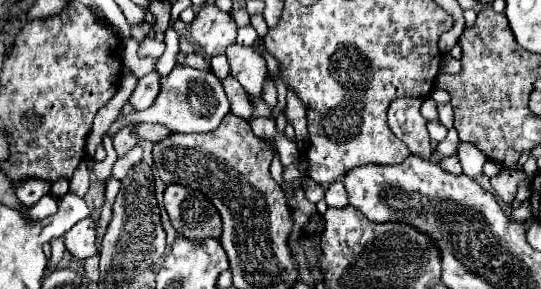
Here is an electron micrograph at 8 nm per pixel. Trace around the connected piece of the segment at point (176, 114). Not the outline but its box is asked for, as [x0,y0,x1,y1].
[109,66,229,136]

